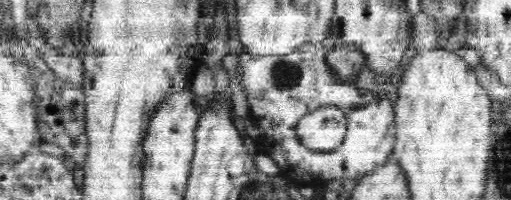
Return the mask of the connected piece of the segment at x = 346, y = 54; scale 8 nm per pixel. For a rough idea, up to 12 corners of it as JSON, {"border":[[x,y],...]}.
{"border":[[337,43],[327,62],[344,81],[355,82],[367,55],[355,43]]}

